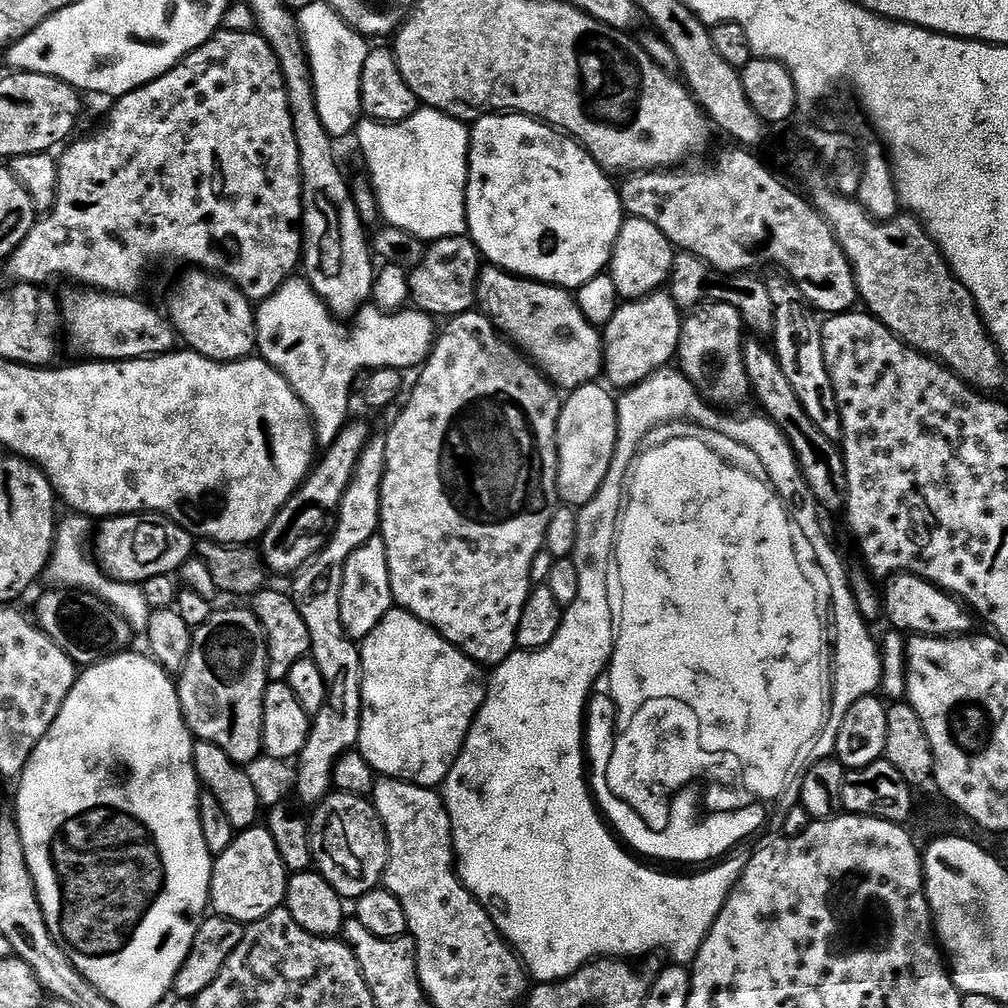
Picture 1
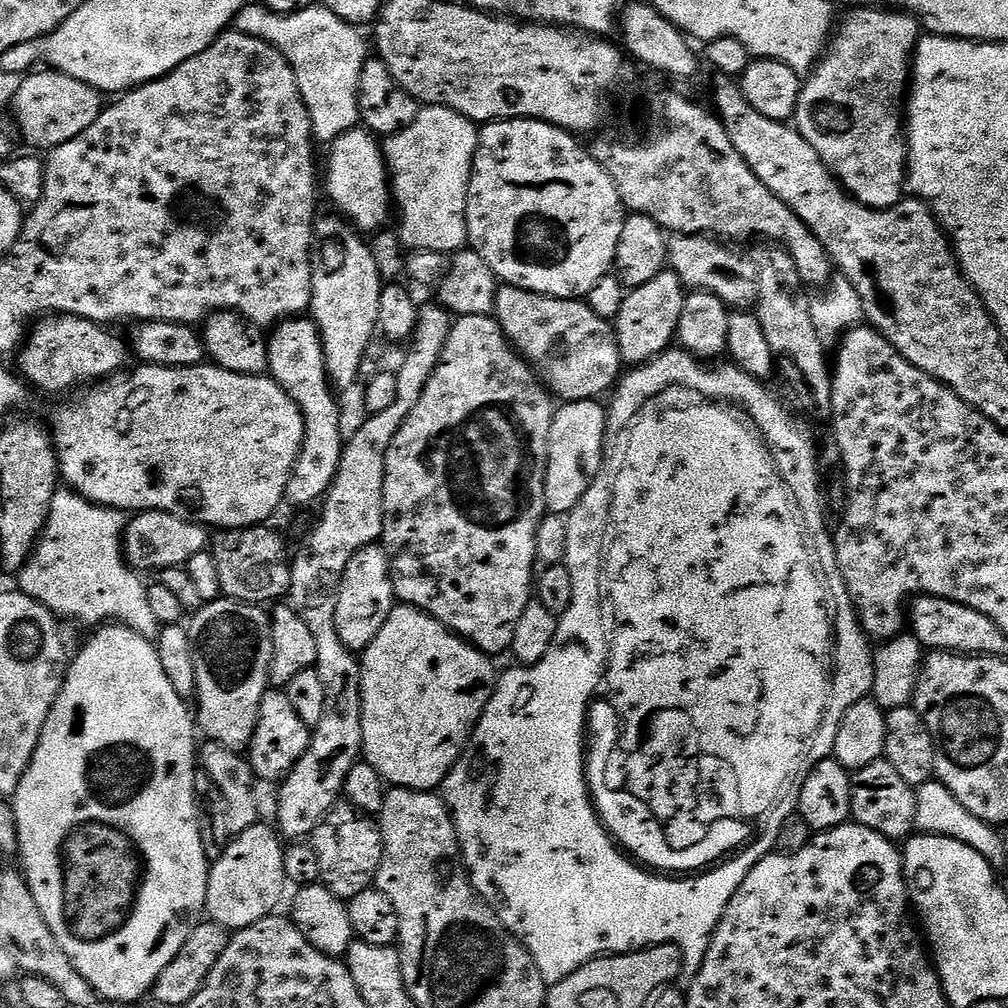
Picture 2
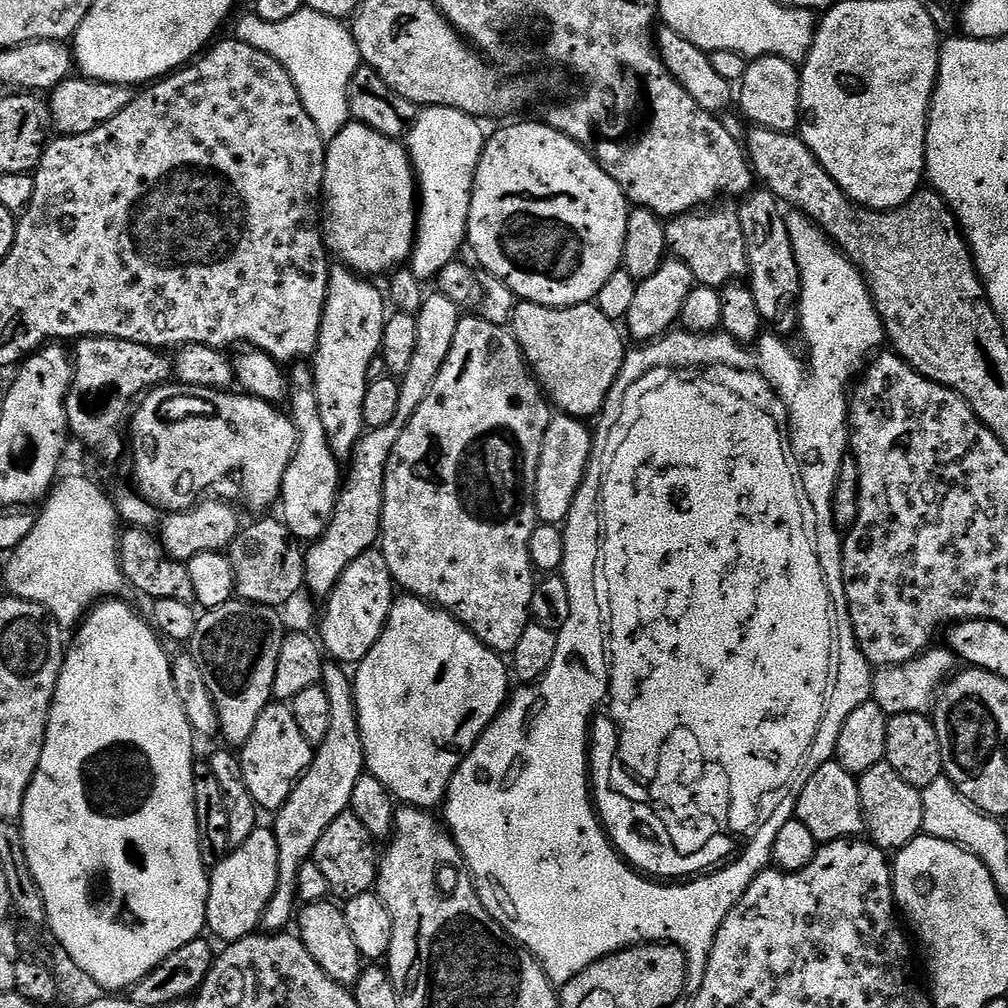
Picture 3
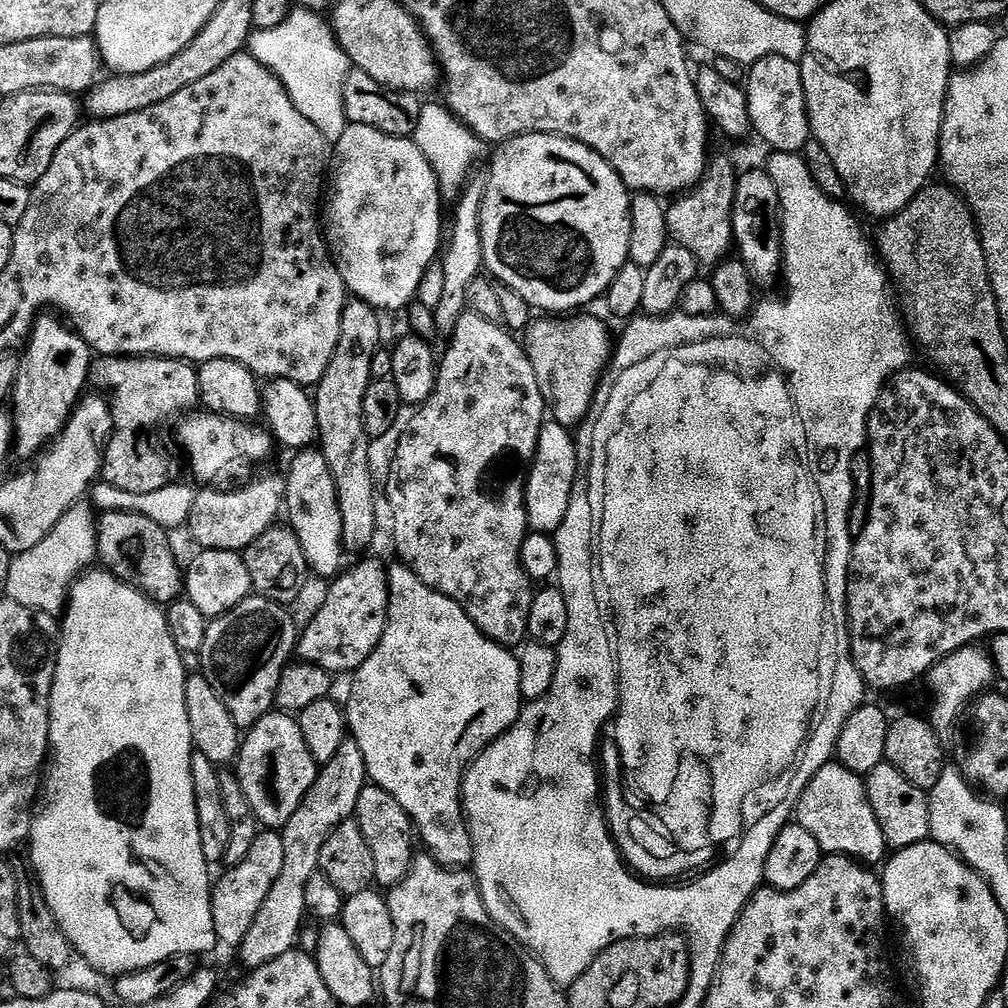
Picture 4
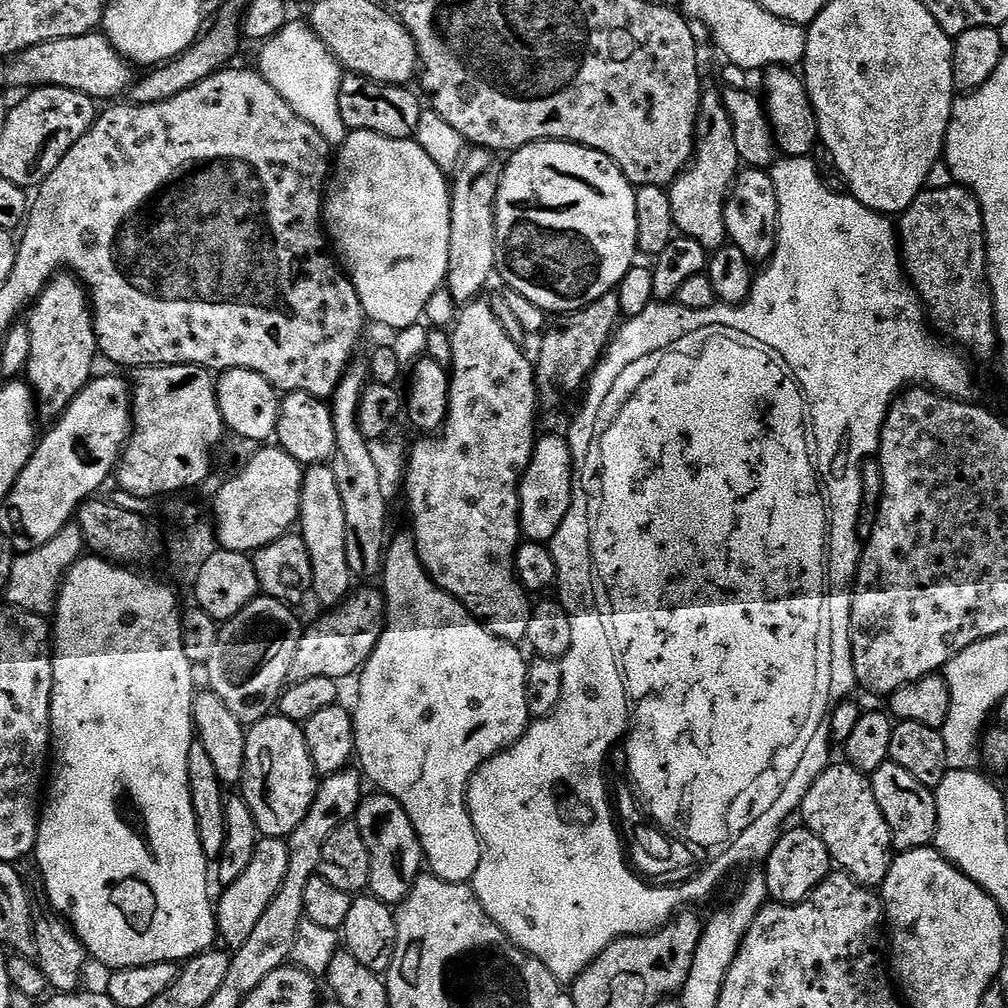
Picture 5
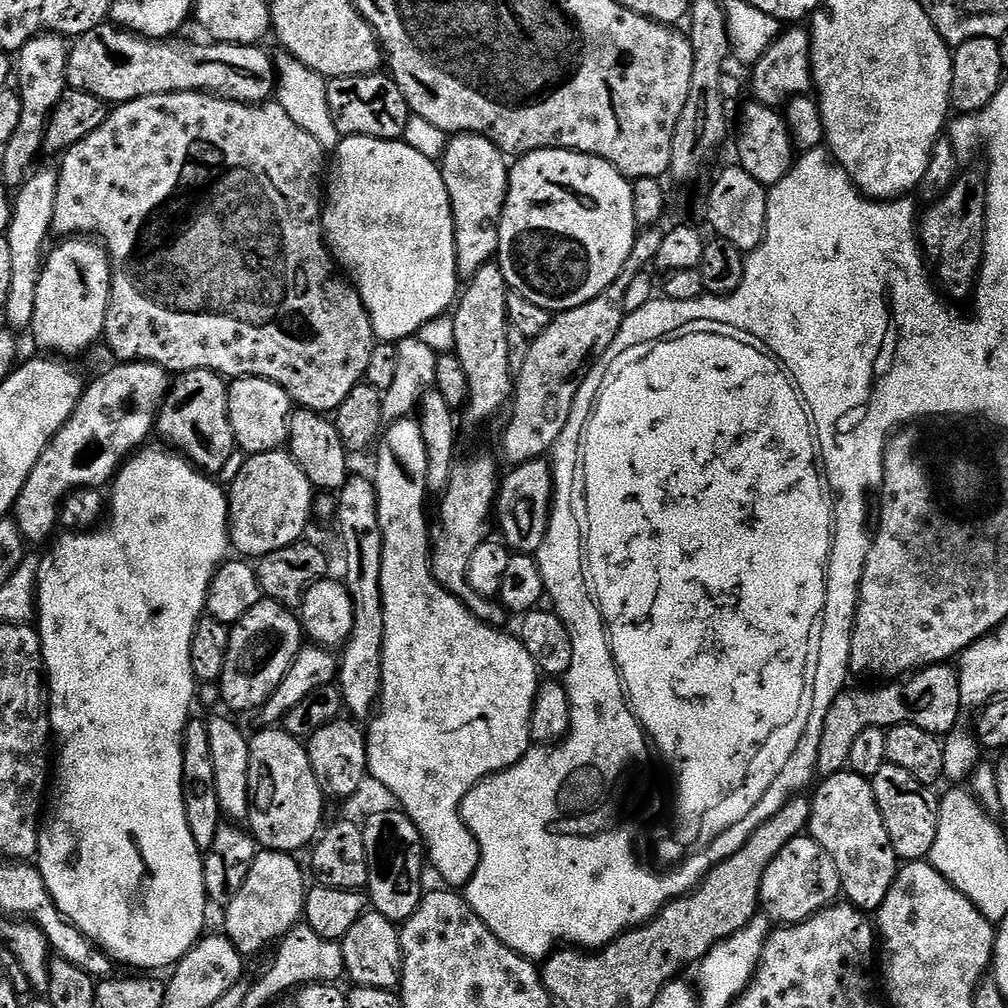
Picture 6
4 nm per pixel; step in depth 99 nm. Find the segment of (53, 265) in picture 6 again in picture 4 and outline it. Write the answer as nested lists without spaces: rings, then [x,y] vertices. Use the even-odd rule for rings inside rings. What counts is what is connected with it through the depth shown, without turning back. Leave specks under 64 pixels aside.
[[[41,315],[32,325],[10,397],[15,459],[17,456],[20,460],[28,460],[24,462],[35,461],[68,425],[72,411],[85,395],[84,384],[86,388],[93,359],[94,353],[82,337],[55,315]]]

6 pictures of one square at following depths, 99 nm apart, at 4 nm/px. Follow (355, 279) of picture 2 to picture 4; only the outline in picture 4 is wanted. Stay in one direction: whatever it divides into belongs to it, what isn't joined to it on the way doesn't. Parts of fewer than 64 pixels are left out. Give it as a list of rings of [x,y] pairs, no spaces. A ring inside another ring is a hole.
[[[349,299],[342,314],[338,350],[334,350],[326,374],[314,388],[318,447],[334,474],[342,514],[342,542],[348,554],[366,551],[376,536],[376,488],[372,485],[372,468],[368,465],[370,441],[364,425],[362,402],[373,381],[371,362],[381,348],[377,309],[364,300]]]

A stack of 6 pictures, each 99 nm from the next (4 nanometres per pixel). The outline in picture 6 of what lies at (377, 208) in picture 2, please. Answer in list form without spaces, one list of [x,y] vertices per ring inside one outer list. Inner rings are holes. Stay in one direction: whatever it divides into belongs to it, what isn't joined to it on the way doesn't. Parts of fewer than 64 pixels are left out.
[[[369,136],[341,139],[330,156],[322,223],[324,243],[333,261],[360,295],[377,341],[397,342],[415,336],[422,326],[445,315],[457,303],[458,277],[450,194],[439,163],[420,154],[403,139],[379,140]]]

